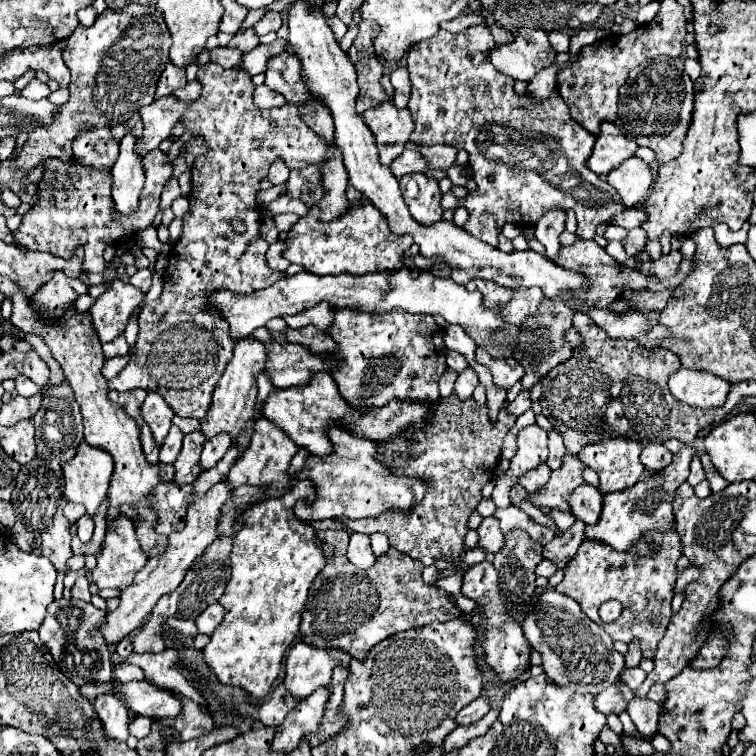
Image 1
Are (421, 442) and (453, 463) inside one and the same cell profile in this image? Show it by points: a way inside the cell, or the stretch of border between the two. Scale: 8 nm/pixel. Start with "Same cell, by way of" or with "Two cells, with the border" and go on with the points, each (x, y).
Same cell, by way of (444, 446)

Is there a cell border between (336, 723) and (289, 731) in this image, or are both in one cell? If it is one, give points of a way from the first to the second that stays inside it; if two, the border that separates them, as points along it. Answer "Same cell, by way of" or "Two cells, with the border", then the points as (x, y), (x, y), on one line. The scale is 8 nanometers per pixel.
Two cells, with the border (302, 742), (303, 737), (307, 733), (315, 732), (315, 729), (319, 728), (319, 721), (322, 721), (322, 716), (330, 697), (328, 688)

